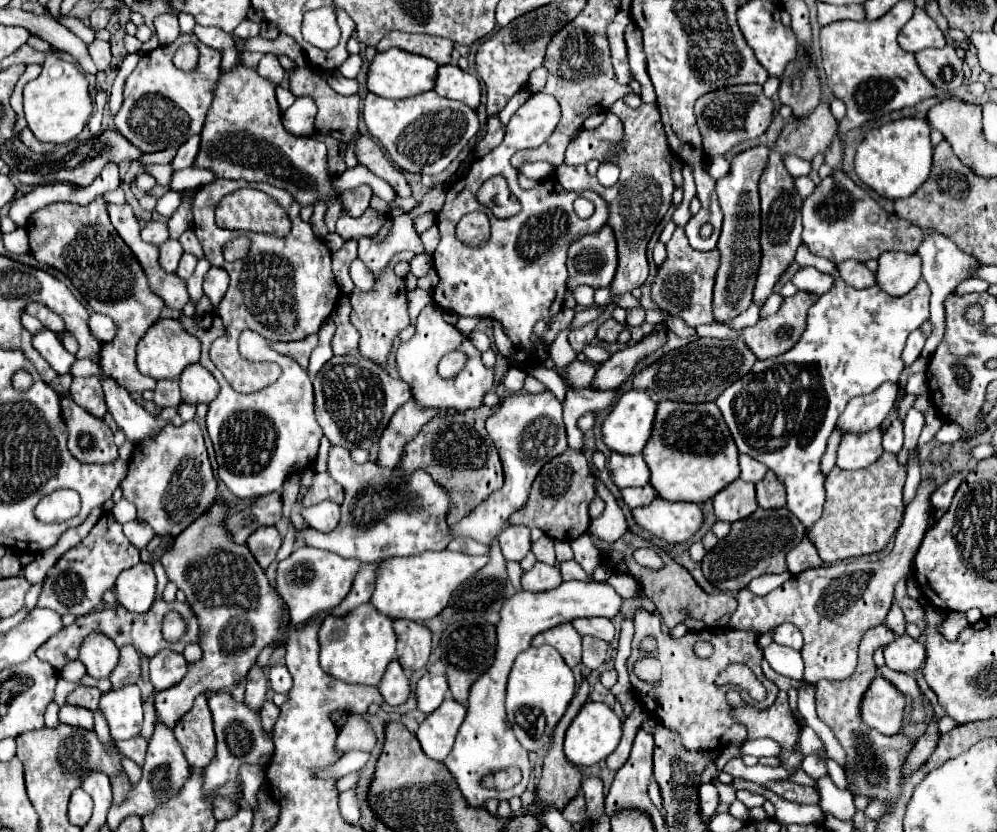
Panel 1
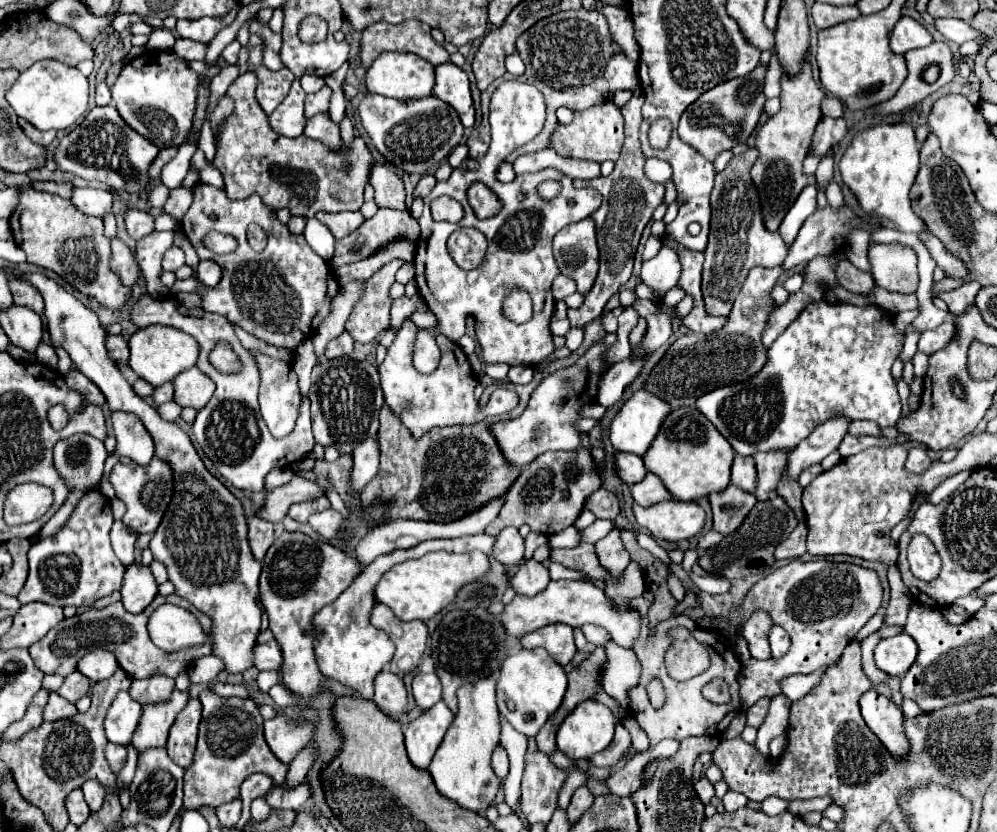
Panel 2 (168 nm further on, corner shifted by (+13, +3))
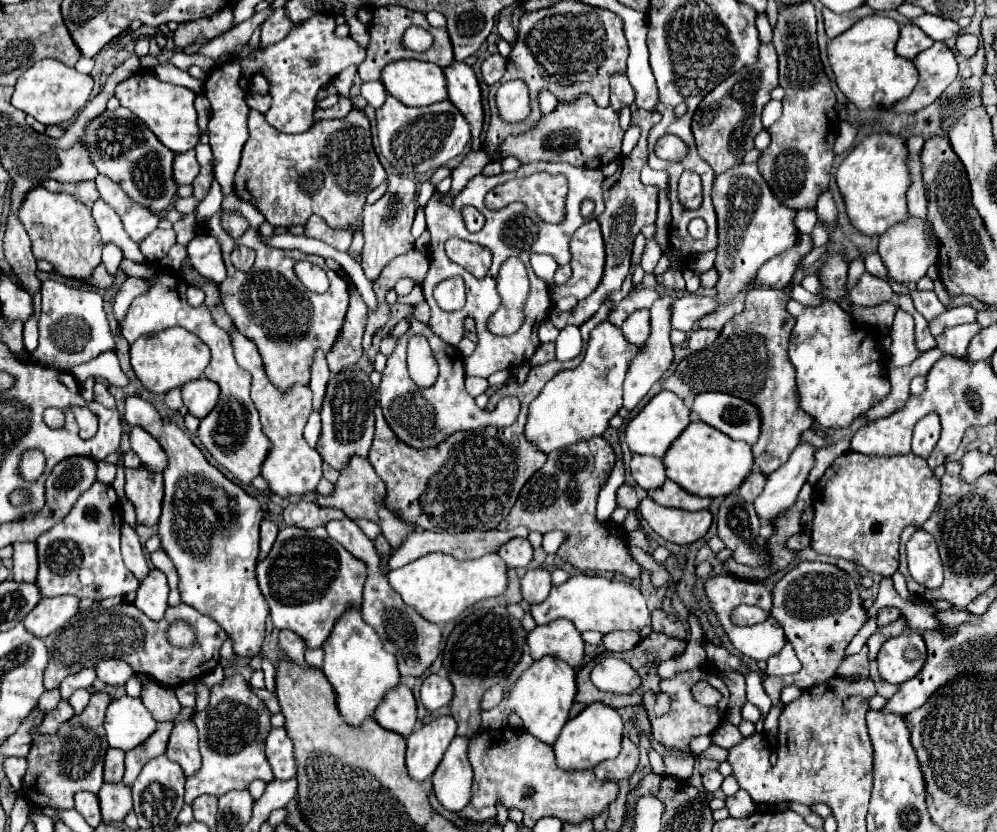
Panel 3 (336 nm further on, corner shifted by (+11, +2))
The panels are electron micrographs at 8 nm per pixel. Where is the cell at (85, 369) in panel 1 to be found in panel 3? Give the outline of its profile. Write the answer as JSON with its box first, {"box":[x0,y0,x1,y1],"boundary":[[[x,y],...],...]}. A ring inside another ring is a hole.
{"box":[24,314,38,352],"boundary":[[[32,314],[26,322],[24,322],[24,348],[26,352],[34,352],[38,346],[38,318]]]}

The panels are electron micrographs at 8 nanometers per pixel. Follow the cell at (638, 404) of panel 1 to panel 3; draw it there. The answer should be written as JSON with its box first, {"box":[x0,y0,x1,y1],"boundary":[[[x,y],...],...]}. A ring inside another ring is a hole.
{"box":[626,390,690,458],"boundary":[[[662,390],[646,404],[646,408],[636,418],[630,420],[630,424],[626,426],[626,444],[634,454],[664,458],[670,444],[680,436],[680,432],[686,430],[688,424],[690,424],[690,408],[684,404],[684,400],[674,392]]]}

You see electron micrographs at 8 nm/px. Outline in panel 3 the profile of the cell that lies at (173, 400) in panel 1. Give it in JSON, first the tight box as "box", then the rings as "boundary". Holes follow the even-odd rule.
{"box":[166,388,184,412],"boundary":[[[174,388],[174,390],[166,392],[166,406],[168,406],[172,412],[178,412],[178,410],[184,406],[182,396],[180,396],[180,390],[178,390],[178,388]]]}

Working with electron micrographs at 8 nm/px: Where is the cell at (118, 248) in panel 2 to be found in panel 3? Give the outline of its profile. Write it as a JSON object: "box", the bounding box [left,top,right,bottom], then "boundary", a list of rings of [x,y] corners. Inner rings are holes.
{"box":[86,264,114,288],"boundary":[[[100,264],[100,266],[96,268],[96,272],[92,272],[92,276],[86,278],[86,284],[88,284],[88,286],[96,286],[96,288],[110,288],[110,286],[114,284],[114,278],[106,272],[104,264]]]}

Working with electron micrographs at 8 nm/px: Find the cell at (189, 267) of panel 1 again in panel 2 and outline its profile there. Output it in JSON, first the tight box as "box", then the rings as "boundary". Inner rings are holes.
{"box":[162,247,184,271],"boundary":[[[170,247],[164,255],[164,261],[162,261],[162,269],[164,271],[176,271],[184,265],[184,253],[180,247]]]}

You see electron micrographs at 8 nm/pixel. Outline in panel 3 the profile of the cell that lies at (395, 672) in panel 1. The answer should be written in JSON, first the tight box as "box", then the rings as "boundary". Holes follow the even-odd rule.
{"box":[374,684,416,738],"boundary":[[[400,684],[392,692],[388,692],[374,712],[374,720],[390,732],[396,732],[408,738],[414,732],[416,724],[416,700],[408,686]]]}

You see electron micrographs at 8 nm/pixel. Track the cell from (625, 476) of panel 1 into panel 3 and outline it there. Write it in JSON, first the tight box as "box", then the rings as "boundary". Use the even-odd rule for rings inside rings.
{"box":[630,454,666,490],"boundary":[[[634,454],[630,460],[630,470],[632,470],[632,478],[644,490],[656,490],[666,482],[666,468],[660,458]]]}

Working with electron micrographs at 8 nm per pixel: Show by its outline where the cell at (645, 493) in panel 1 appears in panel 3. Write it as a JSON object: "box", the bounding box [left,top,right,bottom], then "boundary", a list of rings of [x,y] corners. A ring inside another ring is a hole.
{"box":[648,480,712,510],"boundary":[[[666,480],[662,488],[658,490],[648,490],[648,496],[654,498],[662,506],[672,506],[672,508],[682,508],[682,510],[704,510],[712,504],[712,498],[700,498],[684,488],[680,488],[676,482]]]}

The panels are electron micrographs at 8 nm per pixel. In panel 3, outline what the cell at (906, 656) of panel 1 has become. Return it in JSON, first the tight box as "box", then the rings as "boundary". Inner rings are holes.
{"box":[878,632,926,684],"boundary":[[[908,632],[890,638],[878,652],[878,672],[890,684],[902,684],[914,678],[926,662],[924,638],[916,632]]]}

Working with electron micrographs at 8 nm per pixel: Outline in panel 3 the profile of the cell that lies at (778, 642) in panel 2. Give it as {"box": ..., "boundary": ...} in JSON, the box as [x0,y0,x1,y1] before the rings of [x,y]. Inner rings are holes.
{"box":[766,644,800,676],"boundary":[[[786,644],[780,654],[772,656],[768,660],[766,674],[770,674],[770,676],[786,676],[786,674],[796,674],[798,670],[800,670],[800,660],[796,658],[794,648],[790,644]]]}

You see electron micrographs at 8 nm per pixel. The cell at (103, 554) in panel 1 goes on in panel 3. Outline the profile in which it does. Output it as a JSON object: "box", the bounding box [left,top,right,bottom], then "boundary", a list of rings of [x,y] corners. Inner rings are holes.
{"box":[38,480,138,600],"boundary":[[[96,480],[78,502],[72,506],[68,516],[54,528],[46,530],[38,538],[38,586],[44,596],[64,596],[72,594],[78,598],[104,600],[108,596],[126,596],[138,588],[138,580],[124,566],[120,556],[120,528],[122,510],[120,500],[110,484]],[[62,542],[72,542],[76,548],[56,546]]]}

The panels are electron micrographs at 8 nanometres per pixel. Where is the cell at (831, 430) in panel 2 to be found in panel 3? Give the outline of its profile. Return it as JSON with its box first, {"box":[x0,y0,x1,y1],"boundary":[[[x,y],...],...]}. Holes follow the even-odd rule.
{"box":[754,444,814,522],"boundary":[[[798,444],[784,466],[768,476],[764,492],[754,500],[754,508],[762,522],[772,522],[796,502],[808,472],[814,464],[814,446]]]}

